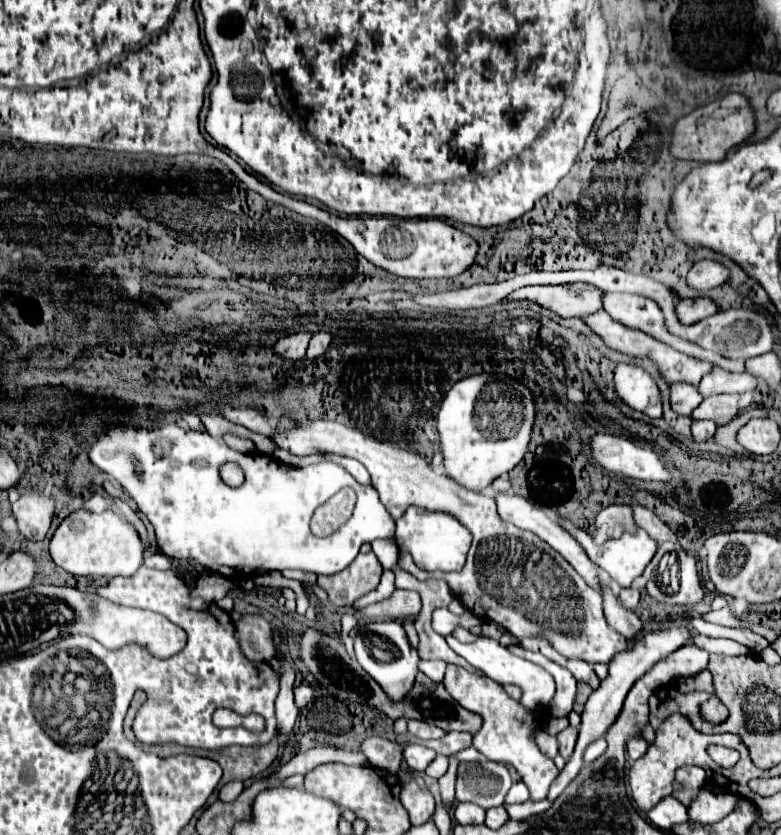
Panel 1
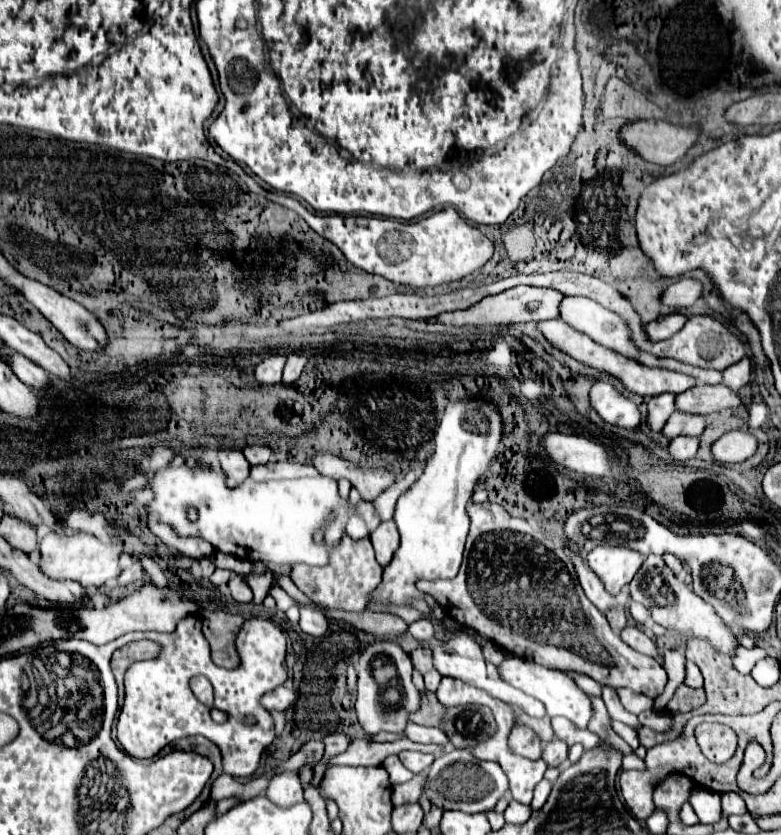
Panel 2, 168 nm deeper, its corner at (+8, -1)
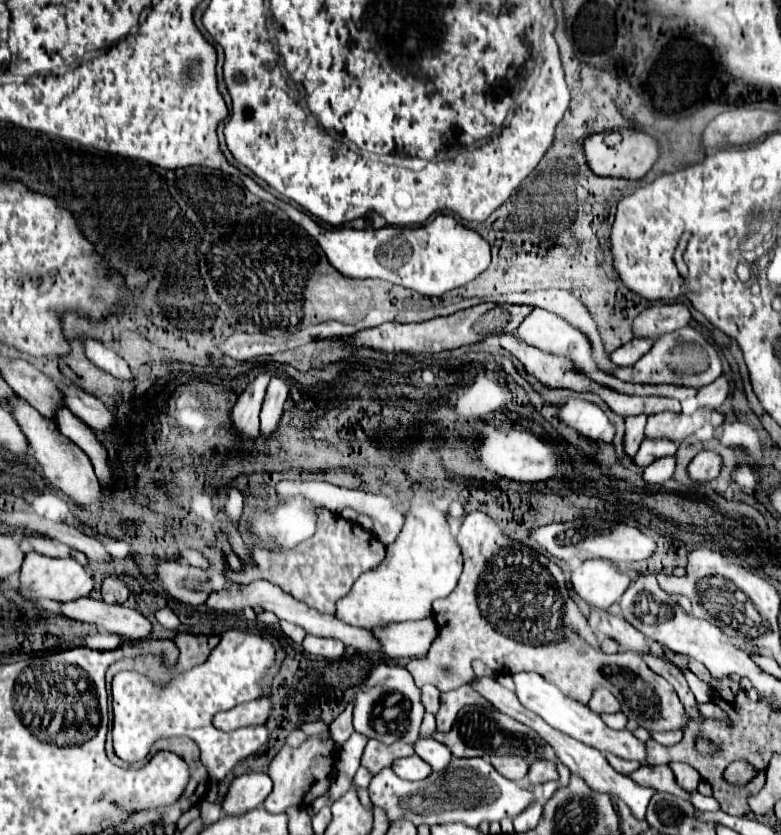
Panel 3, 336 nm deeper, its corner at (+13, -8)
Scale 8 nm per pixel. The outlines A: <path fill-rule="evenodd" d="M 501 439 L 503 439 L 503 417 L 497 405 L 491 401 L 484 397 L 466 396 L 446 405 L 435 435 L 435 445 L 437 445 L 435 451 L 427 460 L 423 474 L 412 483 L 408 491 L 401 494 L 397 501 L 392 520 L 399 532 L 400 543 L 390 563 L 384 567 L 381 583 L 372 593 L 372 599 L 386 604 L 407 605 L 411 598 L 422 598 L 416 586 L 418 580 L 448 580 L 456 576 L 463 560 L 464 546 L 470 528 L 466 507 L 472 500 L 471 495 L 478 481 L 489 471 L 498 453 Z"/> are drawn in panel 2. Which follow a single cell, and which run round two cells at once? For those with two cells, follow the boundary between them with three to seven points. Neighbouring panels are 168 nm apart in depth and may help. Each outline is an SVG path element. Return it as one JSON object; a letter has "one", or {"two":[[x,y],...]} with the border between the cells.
{"A":"one"}

